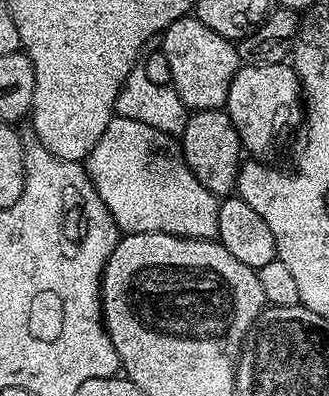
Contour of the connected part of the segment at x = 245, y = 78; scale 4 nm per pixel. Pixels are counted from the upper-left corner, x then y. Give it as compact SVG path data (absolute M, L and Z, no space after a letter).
M288 62L280 63L246 63L238 66L235 77L231 81L231 89L227 93L224 110L228 111L231 121L241 138L242 148L249 151L254 160L265 161L273 155L289 139L289 127L302 122L303 119L303 92L301 79Z

